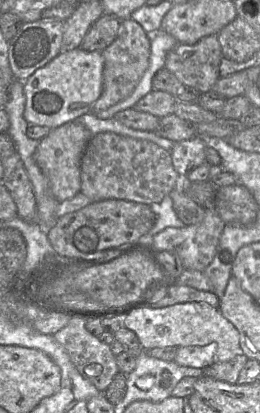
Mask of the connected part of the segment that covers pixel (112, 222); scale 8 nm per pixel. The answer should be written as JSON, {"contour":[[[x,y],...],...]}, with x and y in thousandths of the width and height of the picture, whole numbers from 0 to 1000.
{"contour":[[[412,482],[231,523],[181,559],[181,574],[204,608],[235,622],[338,622],[423,598],[535,591],[596,538],[600,521],[565,494]]]}

